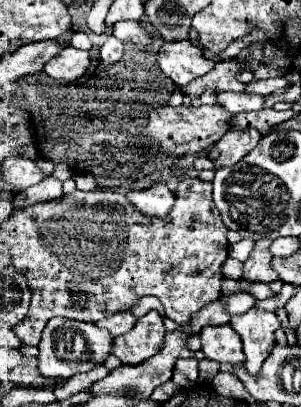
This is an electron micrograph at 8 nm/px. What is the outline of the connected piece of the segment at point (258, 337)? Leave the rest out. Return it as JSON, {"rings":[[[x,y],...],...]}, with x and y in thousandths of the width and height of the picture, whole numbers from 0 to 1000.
{"rings":[[[831,757],[817,771],[777,776],[764,786],[764,801],[797,821],[811,840],[817,885],[804,899],[837,914],[837,924],[850,924],[910,850],[910,816],[930,806],[930,786],[910,767]]]}

